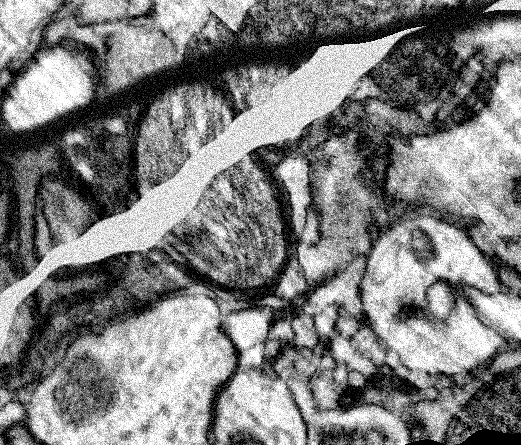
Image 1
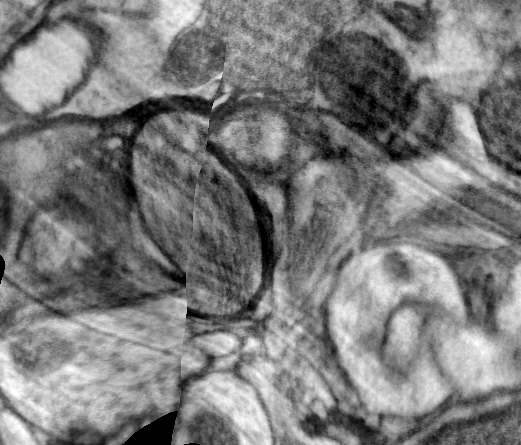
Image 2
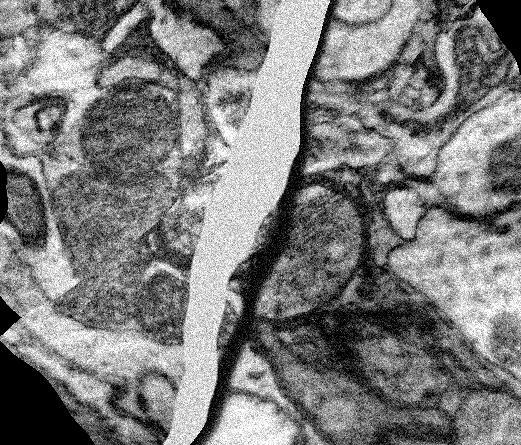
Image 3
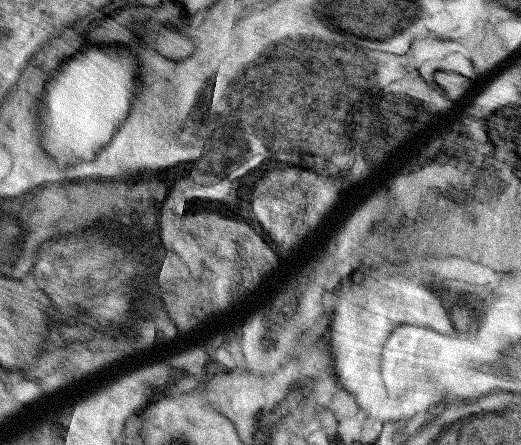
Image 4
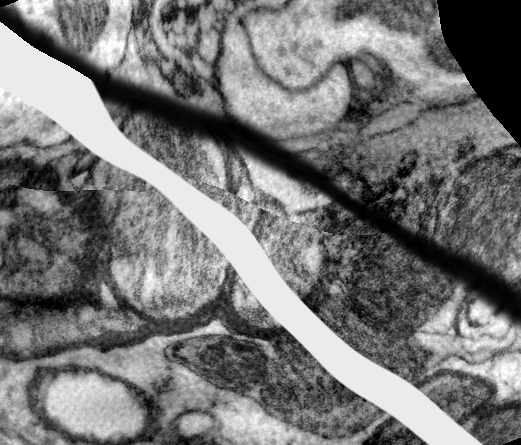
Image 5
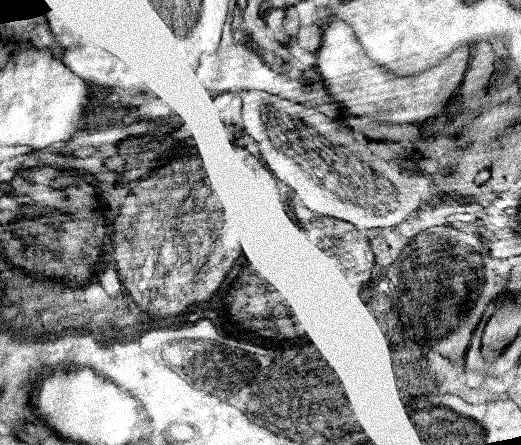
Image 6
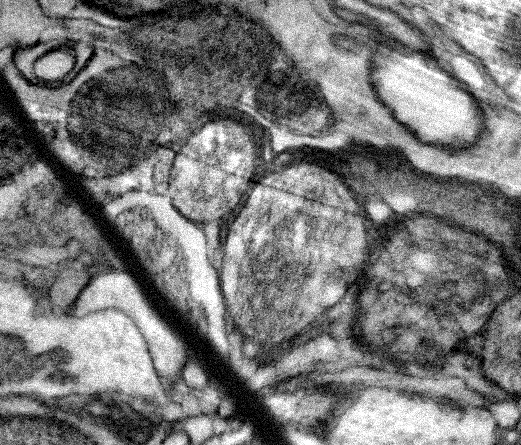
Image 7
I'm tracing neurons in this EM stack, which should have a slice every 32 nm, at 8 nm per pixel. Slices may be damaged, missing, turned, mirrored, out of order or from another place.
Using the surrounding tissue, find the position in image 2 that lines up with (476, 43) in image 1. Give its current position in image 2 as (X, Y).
(421, 74)

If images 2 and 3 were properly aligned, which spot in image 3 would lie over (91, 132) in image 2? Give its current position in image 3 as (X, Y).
(286, 363)

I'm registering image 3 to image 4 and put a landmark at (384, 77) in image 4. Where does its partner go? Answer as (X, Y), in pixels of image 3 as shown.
(69, 166)

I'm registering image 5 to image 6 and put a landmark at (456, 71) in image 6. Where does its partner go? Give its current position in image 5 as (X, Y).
(341, 87)

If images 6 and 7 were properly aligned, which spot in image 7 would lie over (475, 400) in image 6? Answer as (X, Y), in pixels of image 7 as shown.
(83, 20)

